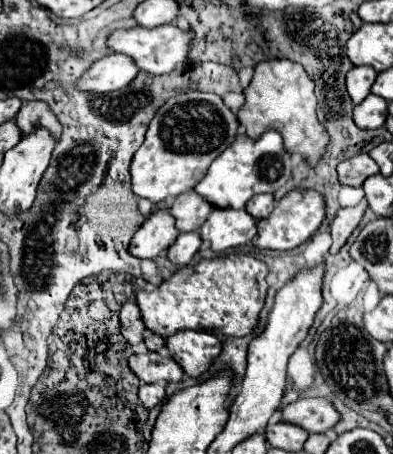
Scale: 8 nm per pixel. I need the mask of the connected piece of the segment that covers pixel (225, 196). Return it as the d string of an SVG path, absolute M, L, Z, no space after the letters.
M268 131L258 141L250 139L248 135L238 135L234 143L212 161L208 173L194 187L194 191L208 199L214 207L244 209L254 195L274 193L276 189L280 189L290 179L290 173L290 153L282 147L282 135L278 131Z

